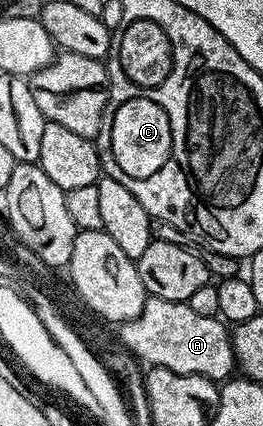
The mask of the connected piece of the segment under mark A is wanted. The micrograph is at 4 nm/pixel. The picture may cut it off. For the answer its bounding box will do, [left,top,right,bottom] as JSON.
[121,298,236,381]

